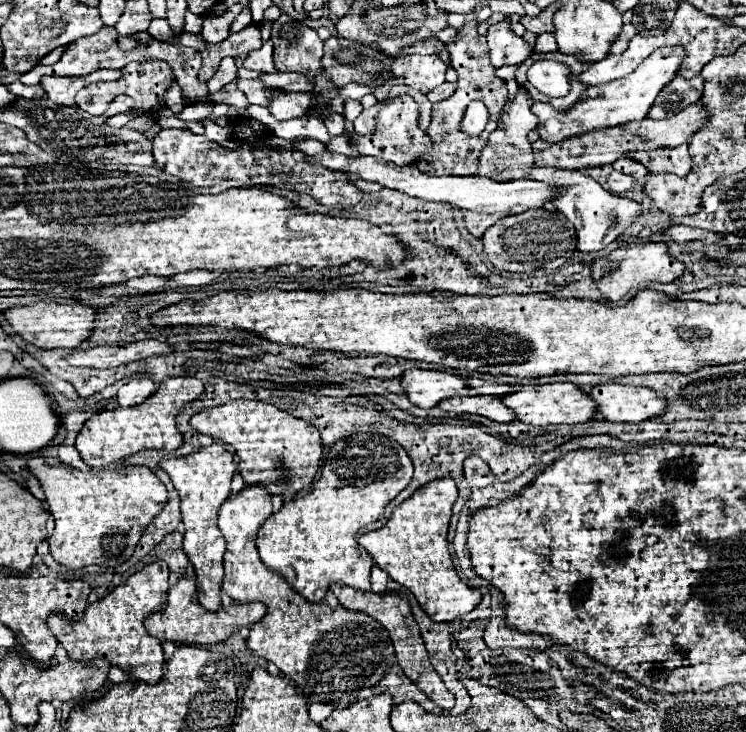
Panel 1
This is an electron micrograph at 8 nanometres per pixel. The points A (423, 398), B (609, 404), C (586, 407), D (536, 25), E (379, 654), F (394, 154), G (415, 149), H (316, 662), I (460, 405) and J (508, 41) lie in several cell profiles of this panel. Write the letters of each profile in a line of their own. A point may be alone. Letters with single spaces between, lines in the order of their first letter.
A
B
C
D
E H
F G
I
J

